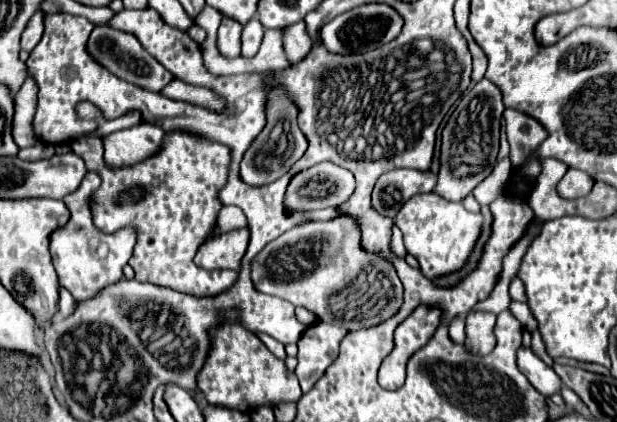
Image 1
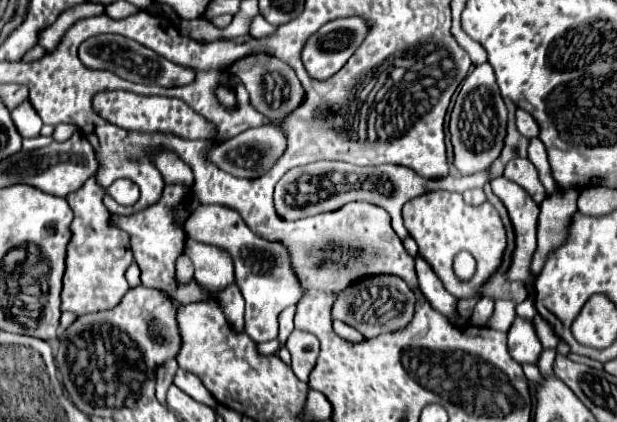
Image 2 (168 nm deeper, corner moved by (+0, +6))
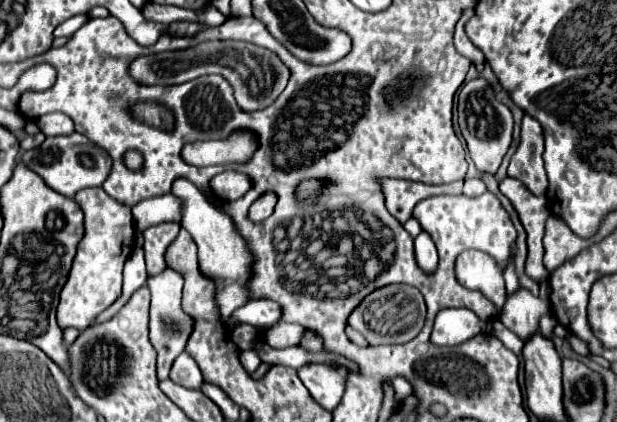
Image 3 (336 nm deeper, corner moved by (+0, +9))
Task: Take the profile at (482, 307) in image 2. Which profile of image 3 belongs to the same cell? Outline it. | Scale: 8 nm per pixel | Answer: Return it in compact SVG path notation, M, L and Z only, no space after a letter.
M467 251L457 257L457 279L462 286L479 289L485 297L489 297L499 309L505 303L505 281L503 271L497 261L483 251Z

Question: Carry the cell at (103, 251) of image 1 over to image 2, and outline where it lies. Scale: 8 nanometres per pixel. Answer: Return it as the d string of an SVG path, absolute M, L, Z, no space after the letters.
M93 176L89 178L89 182L85 182L85 186L81 186L81 190L65 198L75 218L71 222L73 238L67 246L61 310L69 310L77 316L113 308L129 290L129 284L125 280L125 272L133 262L129 236L123 230L115 230L109 226L109 210L103 206L103 196L105 190L97 186L97 178Z

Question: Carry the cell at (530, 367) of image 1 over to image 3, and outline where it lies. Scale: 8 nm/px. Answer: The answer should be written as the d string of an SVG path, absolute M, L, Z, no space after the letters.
M519 287L519 291L507 295L507 301L499 313L499 321L523 341L539 329L539 317L549 313L549 303Z

